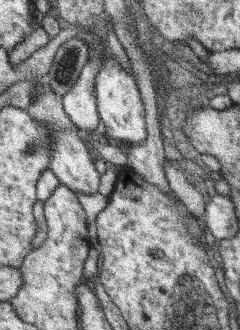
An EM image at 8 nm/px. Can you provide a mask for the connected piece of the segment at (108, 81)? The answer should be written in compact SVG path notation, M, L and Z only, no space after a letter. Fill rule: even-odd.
M110 53L107 57L111 59L101 60L101 66L94 78L94 93L96 96L97 116L100 124L103 124L104 134L109 138L123 142L138 143L147 138L147 122L143 122L143 105L139 100L139 92L135 86L134 76L125 74L119 62L115 61ZM119 72L119 74L113 74Z

